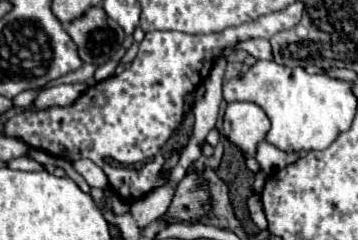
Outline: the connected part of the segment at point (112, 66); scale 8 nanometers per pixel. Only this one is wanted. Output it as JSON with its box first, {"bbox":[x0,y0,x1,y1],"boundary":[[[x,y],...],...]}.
{"bbox":[94,61,119,82],"boundary":[[[109,61],[101,66],[99,66],[94,74],[95,81],[101,82],[101,81],[111,77],[112,75],[114,75],[118,64],[119,64],[119,62],[117,62],[117,61]]]}

